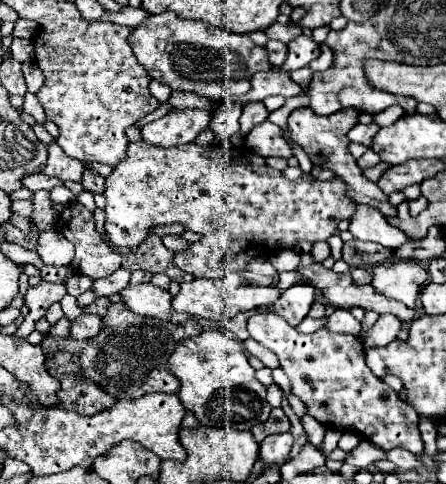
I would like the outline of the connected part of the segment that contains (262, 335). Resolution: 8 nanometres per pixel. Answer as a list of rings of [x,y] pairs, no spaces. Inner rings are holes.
[[[259,313],[249,319],[249,335],[269,347],[279,357],[279,367],[291,383],[291,393],[297,395],[317,421],[339,431],[357,431],[371,443],[383,449],[403,447],[415,455],[423,453],[419,435],[419,417],[399,395],[371,373],[365,363],[365,349],[359,337],[341,335],[329,329],[303,335],[283,317]]]

